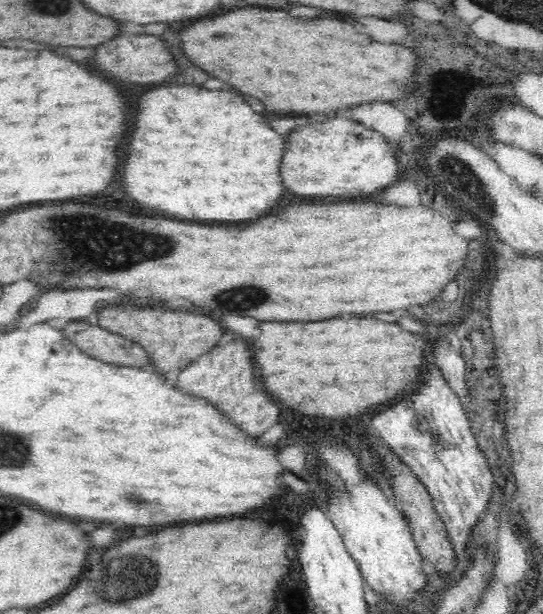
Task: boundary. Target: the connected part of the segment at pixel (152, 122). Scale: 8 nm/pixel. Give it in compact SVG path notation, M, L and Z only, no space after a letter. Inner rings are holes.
M197 85L159 87L137 99L123 181L133 199L147 207L157 207L171 217L191 221L245 221L255 219L281 197L279 169L283 149L285 137L273 131L269 121L257 115L237 93L209 91Z

